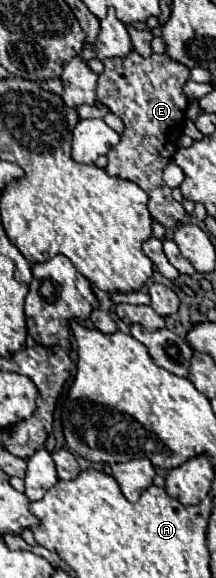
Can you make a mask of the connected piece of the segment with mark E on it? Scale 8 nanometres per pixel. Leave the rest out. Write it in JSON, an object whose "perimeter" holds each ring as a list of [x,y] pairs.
{"perimeter":[[[131,51],[127,59],[103,59],[105,71],[97,81],[97,101],[103,103],[111,113],[123,121],[121,141],[107,153],[107,175],[137,183],[149,195],[151,219],[161,223],[165,229],[183,225],[189,217],[181,203],[171,197],[171,187],[163,181],[163,169],[173,161],[179,149],[179,137],[183,135],[185,111],[189,105],[183,85],[189,79],[189,69],[171,59],[167,53],[141,57]]]}

